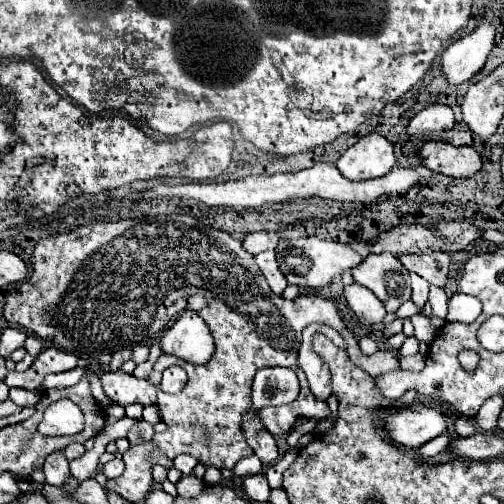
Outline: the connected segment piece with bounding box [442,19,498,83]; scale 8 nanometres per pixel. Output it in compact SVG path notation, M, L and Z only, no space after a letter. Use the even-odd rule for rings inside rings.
M486 19L478 23L472 33L456 39L442 53L442 71L450 83L464 83L472 79L482 67L488 53L494 47L494 37L498 27Z

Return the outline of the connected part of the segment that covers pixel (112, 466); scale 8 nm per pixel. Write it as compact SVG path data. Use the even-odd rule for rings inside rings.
M116 457L116 459L112 459L110 463L106 463L106 465L102 467L102 471L104 471L104 475L106 475L108 479L116 479L116 477L120 477L122 471L124 471L124 461Z

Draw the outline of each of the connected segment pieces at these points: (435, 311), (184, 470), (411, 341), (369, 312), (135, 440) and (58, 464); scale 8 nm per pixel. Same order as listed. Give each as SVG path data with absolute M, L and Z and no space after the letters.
M433 285L430 286L430 292L428 296L428 302L432 308L432 317L440 317L440 319L446 319L448 313L448 301L444 289L437 288Z
M178 455L176 459L174 459L174 467L182 473L182 475L190 475L192 473L192 469L196 467L196 459L192 457L192 455Z
M406 337L404 345L398 349L400 357L408 357L408 355L416 355L418 353L418 339L416 337Z
M352 283L352 285L344 287L344 295L346 295L346 301L348 301L350 309L356 313L356 317L364 325L378 325L378 323L384 321L386 309L378 301L378 297L374 297L370 293L370 289Z
M140 419L140 421L136 421L136 423L132 425L132 429L128 431L128 441L130 441L130 445L148 443L148 441L152 439L152 435L154 435L154 427L152 427L150 423L146 423L144 419Z
M52 453L46 461L44 461L44 475L46 475L46 483L62 487L64 483L68 483L70 469L66 463L66 457L62 453Z

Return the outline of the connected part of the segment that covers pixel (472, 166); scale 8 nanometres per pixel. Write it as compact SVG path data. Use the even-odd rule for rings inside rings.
M426 141L418 157L430 171L450 177L470 177L482 167L480 155L472 147L454 147L444 141Z

